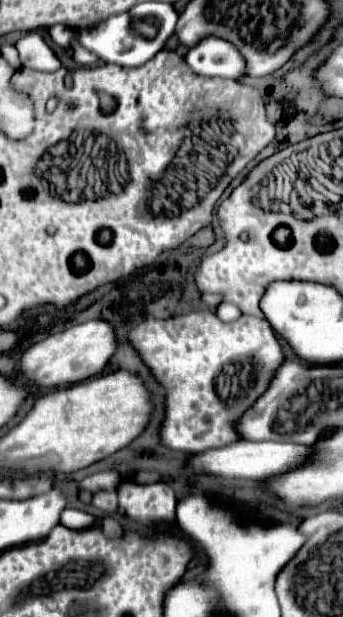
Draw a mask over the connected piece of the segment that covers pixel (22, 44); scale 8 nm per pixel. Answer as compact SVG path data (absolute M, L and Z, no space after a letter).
M30 31L30 34L18 40L18 52L22 66L35 67L36 70L47 73L62 68L62 62L56 58L56 54L38 31Z

